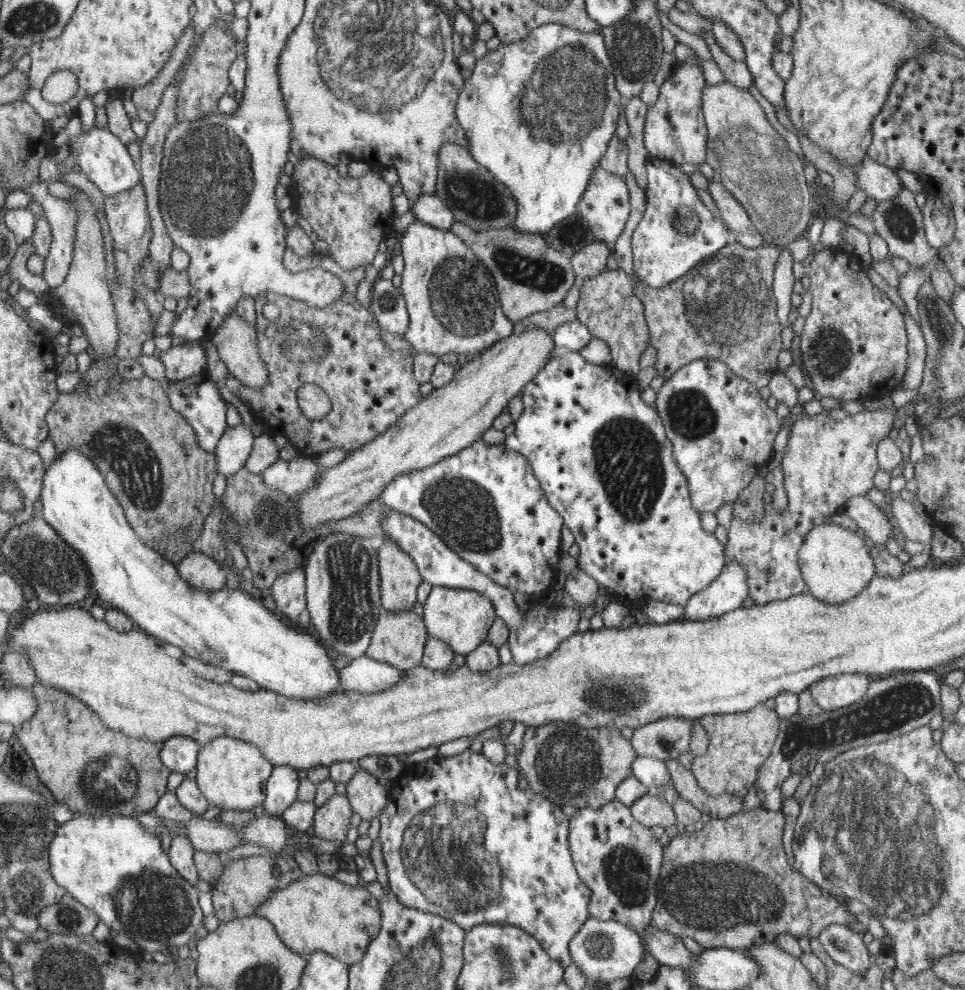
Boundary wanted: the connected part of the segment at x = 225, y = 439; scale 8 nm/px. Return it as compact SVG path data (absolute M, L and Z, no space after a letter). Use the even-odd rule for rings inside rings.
M241 424L240 427L228 427L221 436L213 454L217 457L217 472L226 478L245 466L253 449L255 436L252 429Z

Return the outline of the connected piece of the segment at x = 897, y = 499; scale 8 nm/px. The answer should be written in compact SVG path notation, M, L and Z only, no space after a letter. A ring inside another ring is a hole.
M892 493L892 496L894 498L892 514L903 536L931 548L933 523L928 516L920 516L915 505L908 499L902 499L898 493Z

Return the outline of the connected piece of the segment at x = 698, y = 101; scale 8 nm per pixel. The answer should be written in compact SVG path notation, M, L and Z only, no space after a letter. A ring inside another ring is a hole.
M694 58L682 62L680 69L671 73L666 84L660 86L656 103L647 108L643 128L643 142L650 157L658 157L684 168L706 162L708 127L702 114L702 95L706 86L704 71Z

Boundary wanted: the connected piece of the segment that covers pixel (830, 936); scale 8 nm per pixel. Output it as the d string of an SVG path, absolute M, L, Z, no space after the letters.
M831 924L819 932L819 941L822 943L824 950L832 957L834 962L845 966L855 973L865 973L873 963L873 959L869 956L867 944L862 941L862 935L851 931L846 925Z

